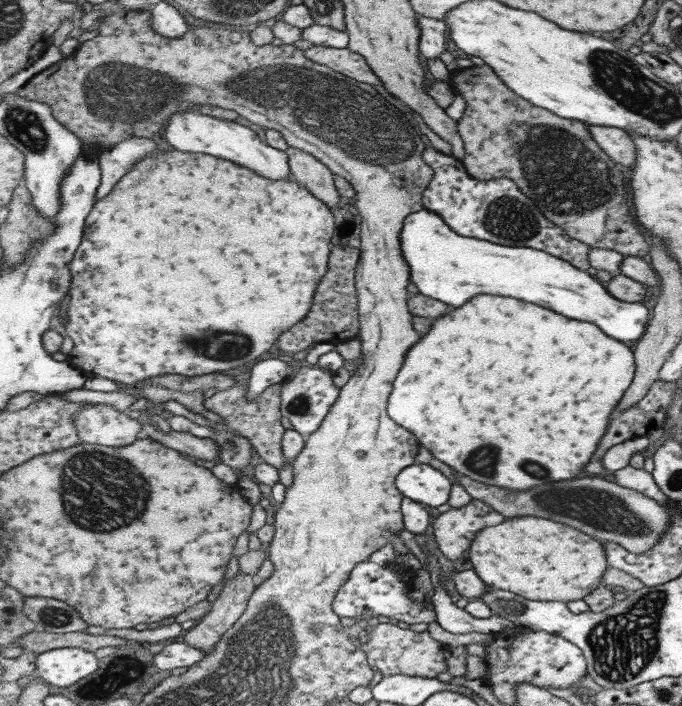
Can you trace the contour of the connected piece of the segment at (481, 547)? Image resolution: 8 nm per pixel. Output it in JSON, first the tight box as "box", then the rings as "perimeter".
{"box":[468,518,610,603],"perimeter":[[[511,518],[501,526],[481,530],[468,557],[487,586],[523,595],[528,600],[569,603],[589,596],[604,584],[610,562],[605,546],[561,522],[547,518]]]}

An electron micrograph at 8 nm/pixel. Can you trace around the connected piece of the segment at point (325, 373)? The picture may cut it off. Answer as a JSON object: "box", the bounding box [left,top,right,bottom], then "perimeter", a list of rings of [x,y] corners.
{"box":[282,364,341,437],"perimeter":[[[308,364],[297,365],[296,372],[282,386],[282,413],[297,432],[309,437],[317,433],[326,420],[326,416],[331,412],[341,393],[341,389],[333,382],[334,374],[335,371],[321,367],[312,367]]]}

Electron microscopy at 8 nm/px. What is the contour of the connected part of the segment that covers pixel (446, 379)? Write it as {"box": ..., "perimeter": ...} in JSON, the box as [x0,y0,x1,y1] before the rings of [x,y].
{"box":[388,294,634,490],"perimeter":[[[480,294],[471,302],[467,302],[467,306],[457,308],[453,310],[453,314],[439,318],[433,330],[411,348],[394,383],[394,392],[391,393],[388,409],[390,417],[395,422],[415,434],[421,444],[425,444],[424,447],[433,452],[437,460],[441,460],[452,470],[469,476],[469,464],[471,464],[471,478],[479,482],[505,486],[511,490],[529,490],[533,486],[543,486],[547,482],[575,479],[586,470],[589,460],[595,456],[595,450],[599,448],[601,438],[607,432],[613,410],[619,406],[621,398],[626,396],[634,372],[633,356],[627,344],[608,335],[606,331],[603,332],[595,323],[567,318],[550,308],[532,302],[521,302],[517,298]]]}

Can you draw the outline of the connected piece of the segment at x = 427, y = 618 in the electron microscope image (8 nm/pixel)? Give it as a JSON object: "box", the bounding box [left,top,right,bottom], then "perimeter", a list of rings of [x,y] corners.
{"box":[334,561,437,626],"perimeter":[[[371,561],[362,562],[355,565],[355,568],[350,574],[349,580],[343,585],[342,589],[339,590],[337,597],[334,601],[335,613],[339,617],[354,618],[361,624],[364,624],[367,620],[371,618],[377,618],[378,616],[384,616],[389,618],[389,620],[394,622],[406,622],[410,626],[414,624],[430,624],[437,620],[435,616],[435,610],[427,607],[430,601],[425,601],[425,603],[415,603],[409,597],[411,594],[411,580],[415,576],[415,571],[412,569],[401,572],[397,567],[400,565],[398,563],[395,566],[379,566]]]}

